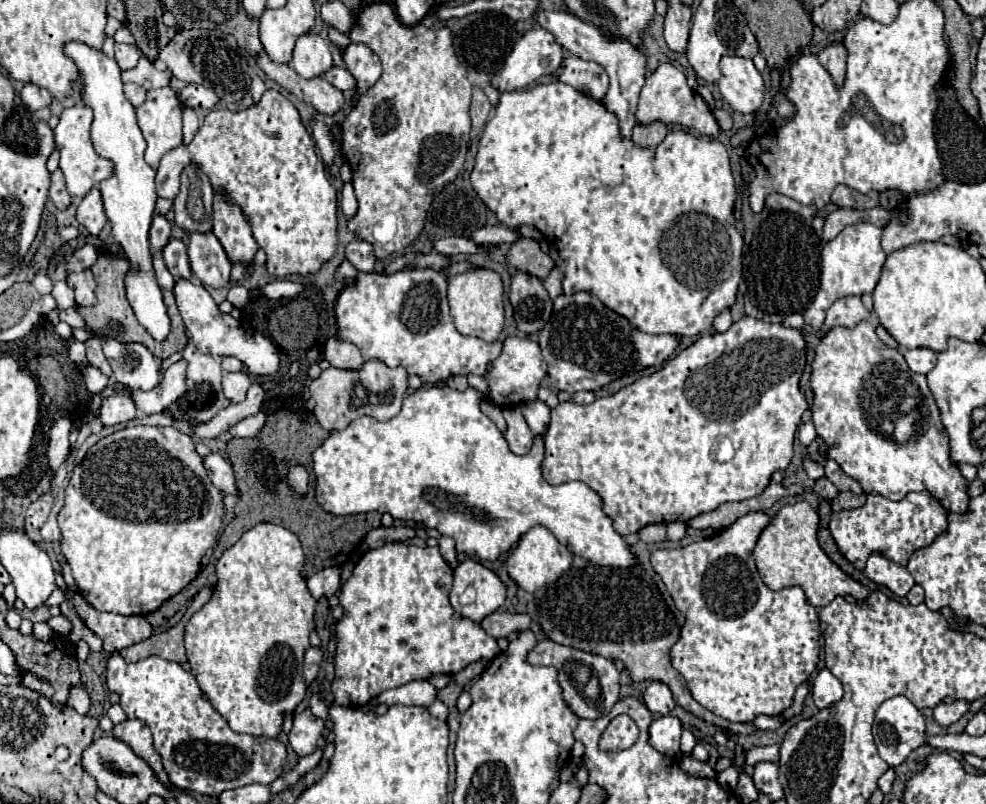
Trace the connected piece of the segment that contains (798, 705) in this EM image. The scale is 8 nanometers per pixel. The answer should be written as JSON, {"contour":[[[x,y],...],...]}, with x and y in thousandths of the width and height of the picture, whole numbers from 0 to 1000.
{"contour":[[[815,848],[815,851],[809,856],[807,866],[805,866],[805,876],[803,876],[803,891],[807,891],[807,888],[811,888],[811,886],[813,886],[813,878],[815,878],[815,868],[817,868],[817,863],[819,863],[819,851]]]}

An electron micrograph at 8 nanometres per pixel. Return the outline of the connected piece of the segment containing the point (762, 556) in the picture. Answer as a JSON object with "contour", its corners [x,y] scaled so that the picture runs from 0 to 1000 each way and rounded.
{"contour":[[[811,622],[805,627],[797,627],[789,634],[789,639],[781,647],[781,652],[773,659],[767,682],[765,697],[767,706],[775,721],[775,726],[783,734],[793,734],[797,729],[811,729],[817,736],[817,744],[824,754],[834,756],[840,754],[848,741],[866,741],[868,746],[880,744],[880,731],[856,714],[832,682],[828,672],[830,662],[830,639],[828,634]]]}

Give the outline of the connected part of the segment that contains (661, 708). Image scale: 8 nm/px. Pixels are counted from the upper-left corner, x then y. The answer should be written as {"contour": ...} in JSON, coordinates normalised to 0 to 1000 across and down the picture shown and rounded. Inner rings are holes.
{"contour":[[[659,848],[659,853],[653,861],[653,876],[665,891],[680,888],[684,883],[684,878],[686,878],[684,871],[682,871],[680,856],[675,851],[671,851],[671,848]]]}

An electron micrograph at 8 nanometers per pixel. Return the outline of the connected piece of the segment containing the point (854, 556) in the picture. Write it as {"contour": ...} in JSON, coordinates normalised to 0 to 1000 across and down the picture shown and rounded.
{"contour":[[[935,609],[931,614],[921,614],[913,624],[905,624],[897,617],[880,614],[876,629],[868,634],[846,637],[840,659],[848,672],[852,689],[870,709],[878,704],[878,697],[884,689],[895,689],[897,694],[909,699],[911,704],[919,704],[921,694],[929,684],[945,677],[945,672],[959,659],[959,642],[961,637],[941,609]]]}

